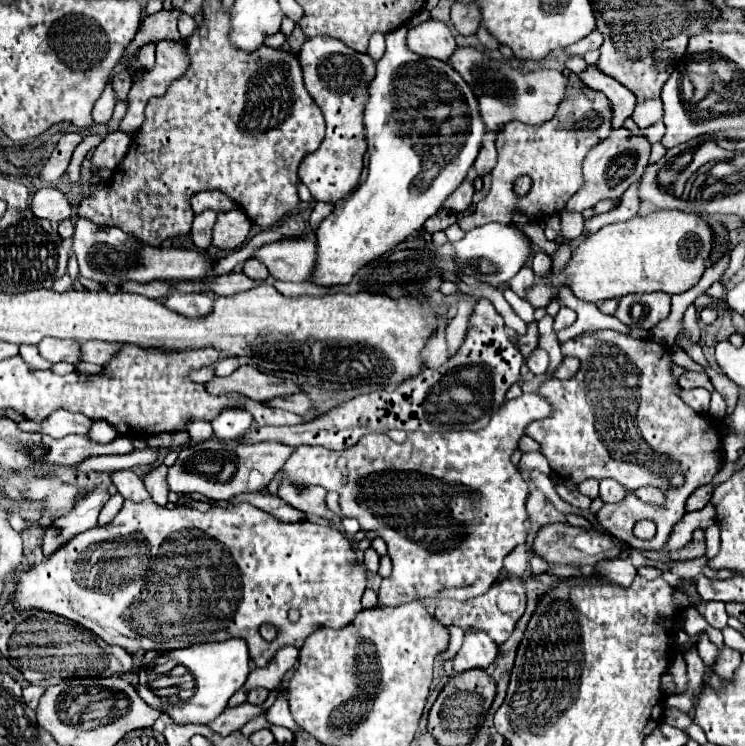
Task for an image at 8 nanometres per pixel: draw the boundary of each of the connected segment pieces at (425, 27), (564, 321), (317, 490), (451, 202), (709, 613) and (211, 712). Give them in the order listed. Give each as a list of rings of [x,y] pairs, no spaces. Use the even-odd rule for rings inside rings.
[[[430,18],[408,30],[408,48],[420,56],[448,60],[456,50],[456,40],[442,20]]]
[[[562,306],[560,312],[558,312],[558,316],[556,316],[556,320],[554,320],[553,329],[557,333],[562,328],[574,324],[574,320],[576,320],[576,312],[570,310],[570,308],[566,308],[566,306]]]
[[[284,480],[278,488],[278,496],[282,500],[286,500],[290,506],[298,508],[304,514],[316,514],[316,516],[324,516],[330,522],[334,522],[336,528],[342,526],[342,520],[338,516],[334,516],[324,502],[326,490],[320,486],[308,486],[308,488],[298,488],[294,484],[290,484],[288,480]]]
[[[464,180],[458,190],[442,204],[442,208],[452,210],[452,212],[466,212],[468,206],[472,204],[472,196],[474,196],[474,182],[472,180]]]
[[[706,602],[706,606],[704,606],[704,618],[706,618],[706,622],[712,628],[722,630],[726,626],[726,620],[728,620],[724,604],[722,602]]]
[[[242,638],[194,644],[170,652],[152,650],[142,660],[142,668],[138,674],[140,676],[138,692],[142,700],[146,700],[146,704],[164,710],[180,726],[208,724],[226,708],[230,696],[244,686],[248,674],[250,674],[250,654],[248,654],[248,644]],[[158,668],[162,668],[160,676],[158,676]]]

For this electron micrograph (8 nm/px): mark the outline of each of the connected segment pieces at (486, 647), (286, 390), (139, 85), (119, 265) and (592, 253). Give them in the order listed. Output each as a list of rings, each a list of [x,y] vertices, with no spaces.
[[[466,632],[464,644],[460,652],[454,656],[452,666],[456,674],[474,668],[486,670],[494,664],[496,656],[498,656],[498,646],[492,642],[490,636],[486,636],[486,632]]]
[[[240,366],[236,372],[232,372],[226,378],[212,378],[210,382],[204,384],[204,388],[210,394],[218,394],[218,396],[238,392],[258,402],[270,400],[272,396],[284,396],[300,390],[292,380],[264,374],[252,366]]]
[[[158,42],[154,68],[152,70],[144,70],[142,78],[138,82],[134,82],[130,92],[128,92],[128,98],[126,98],[128,110],[126,110],[126,116],[120,122],[120,132],[126,132],[128,136],[134,136],[140,130],[140,126],[144,124],[144,108],[146,108],[148,100],[152,96],[164,96],[166,90],[170,88],[170,84],[184,76],[184,72],[190,66],[188,62],[190,62],[190,58],[188,58],[188,54],[186,54],[186,50],[184,50],[184,46],[180,42]]]
[[[78,218],[74,224],[72,250],[76,252],[80,274],[84,278],[96,282],[112,282],[116,286],[122,284],[124,280],[136,280],[136,282],[202,280],[208,272],[208,258],[200,256],[194,250],[150,248],[146,244],[140,244],[134,236],[128,236],[120,228],[100,228],[84,218]]]
[[[658,210],[648,216],[634,216],[626,222],[602,226],[598,232],[590,234],[586,242],[572,250],[572,258],[560,272],[550,272],[548,276],[534,276],[532,290],[526,292],[524,300],[534,308],[546,308],[554,298],[560,298],[560,286],[568,286],[578,300],[598,304],[608,298],[620,298],[632,292],[666,292],[666,294],[682,294],[698,284],[704,274],[706,260],[712,250],[712,230],[710,226],[696,214],[680,212],[680,210]]]

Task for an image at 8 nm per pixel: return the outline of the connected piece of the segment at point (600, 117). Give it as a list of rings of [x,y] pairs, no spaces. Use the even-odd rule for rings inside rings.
[[[570,74],[570,86],[564,102],[556,116],[542,126],[526,126],[520,122],[510,122],[498,132],[496,148],[498,162],[492,170],[492,188],[488,196],[476,204],[476,212],[464,216],[460,222],[462,230],[472,230],[488,222],[510,224],[514,212],[522,212],[534,218],[546,218],[556,212],[562,212],[566,202],[580,190],[582,184],[582,160],[602,140],[610,134],[612,106],[610,100],[596,90],[584,90],[576,74]],[[528,174],[532,178],[532,188],[524,198],[518,198],[512,190],[512,184],[518,176]]]

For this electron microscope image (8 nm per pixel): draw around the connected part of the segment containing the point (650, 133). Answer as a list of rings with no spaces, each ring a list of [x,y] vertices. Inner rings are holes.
[[[660,120],[660,122],[652,124],[652,126],[648,126],[648,128],[644,130],[644,136],[648,136],[646,140],[648,140],[650,144],[654,144],[654,142],[660,142],[660,140],[662,140],[662,136],[664,136],[664,122]]]

